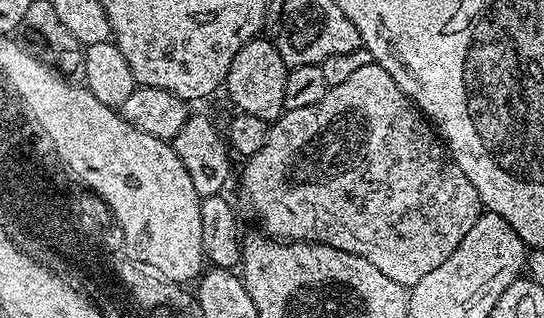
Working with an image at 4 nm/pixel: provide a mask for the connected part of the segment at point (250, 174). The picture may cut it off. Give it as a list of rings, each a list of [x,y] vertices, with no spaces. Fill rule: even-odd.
[[[374,63],[355,70],[355,74],[339,82],[339,86],[329,87],[323,98],[315,102],[315,106],[291,108],[282,112],[279,119],[270,123],[267,142],[263,142],[259,154],[248,157],[244,164],[241,188],[245,191],[254,214],[261,219],[262,226],[266,228],[262,229],[270,237],[279,240],[304,240],[306,244],[326,244],[335,246],[335,250],[347,250],[347,254],[359,254],[359,258],[367,258],[371,266],[376,266],[382,274],[387,274],[387,278],[391,278],[391,282],[399,282],[406,290],[417,284],[419,278],[431,274],[431,270],[437,269],[442,262],[447,262],[447,258],[451,258],[451,250],[455,250],[455,246],[463,242],[463,237],[471,230],[471,226],[475,226],[483,211],[479,190],[475,190],[467,174],[459,170],[433,125],[422,116],[417,105],[395,82],[395,78],[391,78],[391,74],[383,70],[383,66]]]

